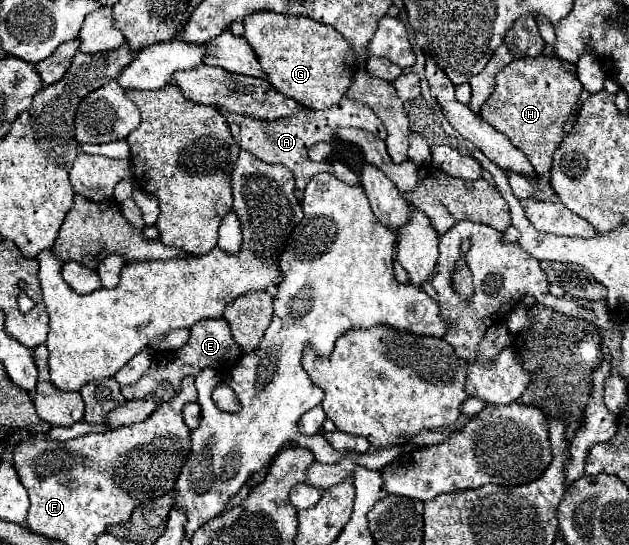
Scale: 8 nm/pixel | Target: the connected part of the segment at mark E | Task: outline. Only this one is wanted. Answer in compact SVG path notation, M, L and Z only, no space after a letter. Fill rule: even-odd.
M204 319L200 323L196 323L192 329L190 329L190 341L178 349L178 351L160 351L154 355L152 359L152 365L150 369L146 371L146 375L130 385L130 387L122 387L122 395L126 399L146 399L146 397L158 397L160 401L168 401L174 397L174 393L180 391L180 381L186 377L186 375L192 375L196 377L200 371L204 369L214 369L222 379L228 379L232 367L240 361L240 357L244 355L240 351L240 345L232 339L232 333L230 333L230 327L224 319ZM160 381L170 381L172 387L174 387L174 393L172 391L162 391L160 389Z

